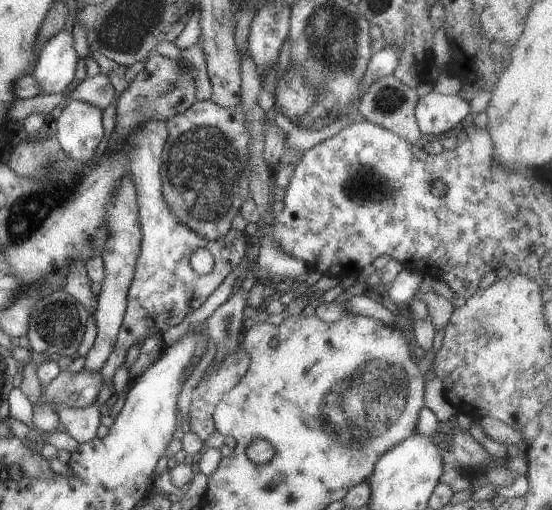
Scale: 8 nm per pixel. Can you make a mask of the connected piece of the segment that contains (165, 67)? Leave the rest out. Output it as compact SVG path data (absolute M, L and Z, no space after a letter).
M152 54L145 60L144 67L115 102L115 121L108 140L110 145L107 148L119 145L120 139L125 139L143 121L165 121L173 115L181 114L195 102L192 70L183 70L177 61L161 55Z

